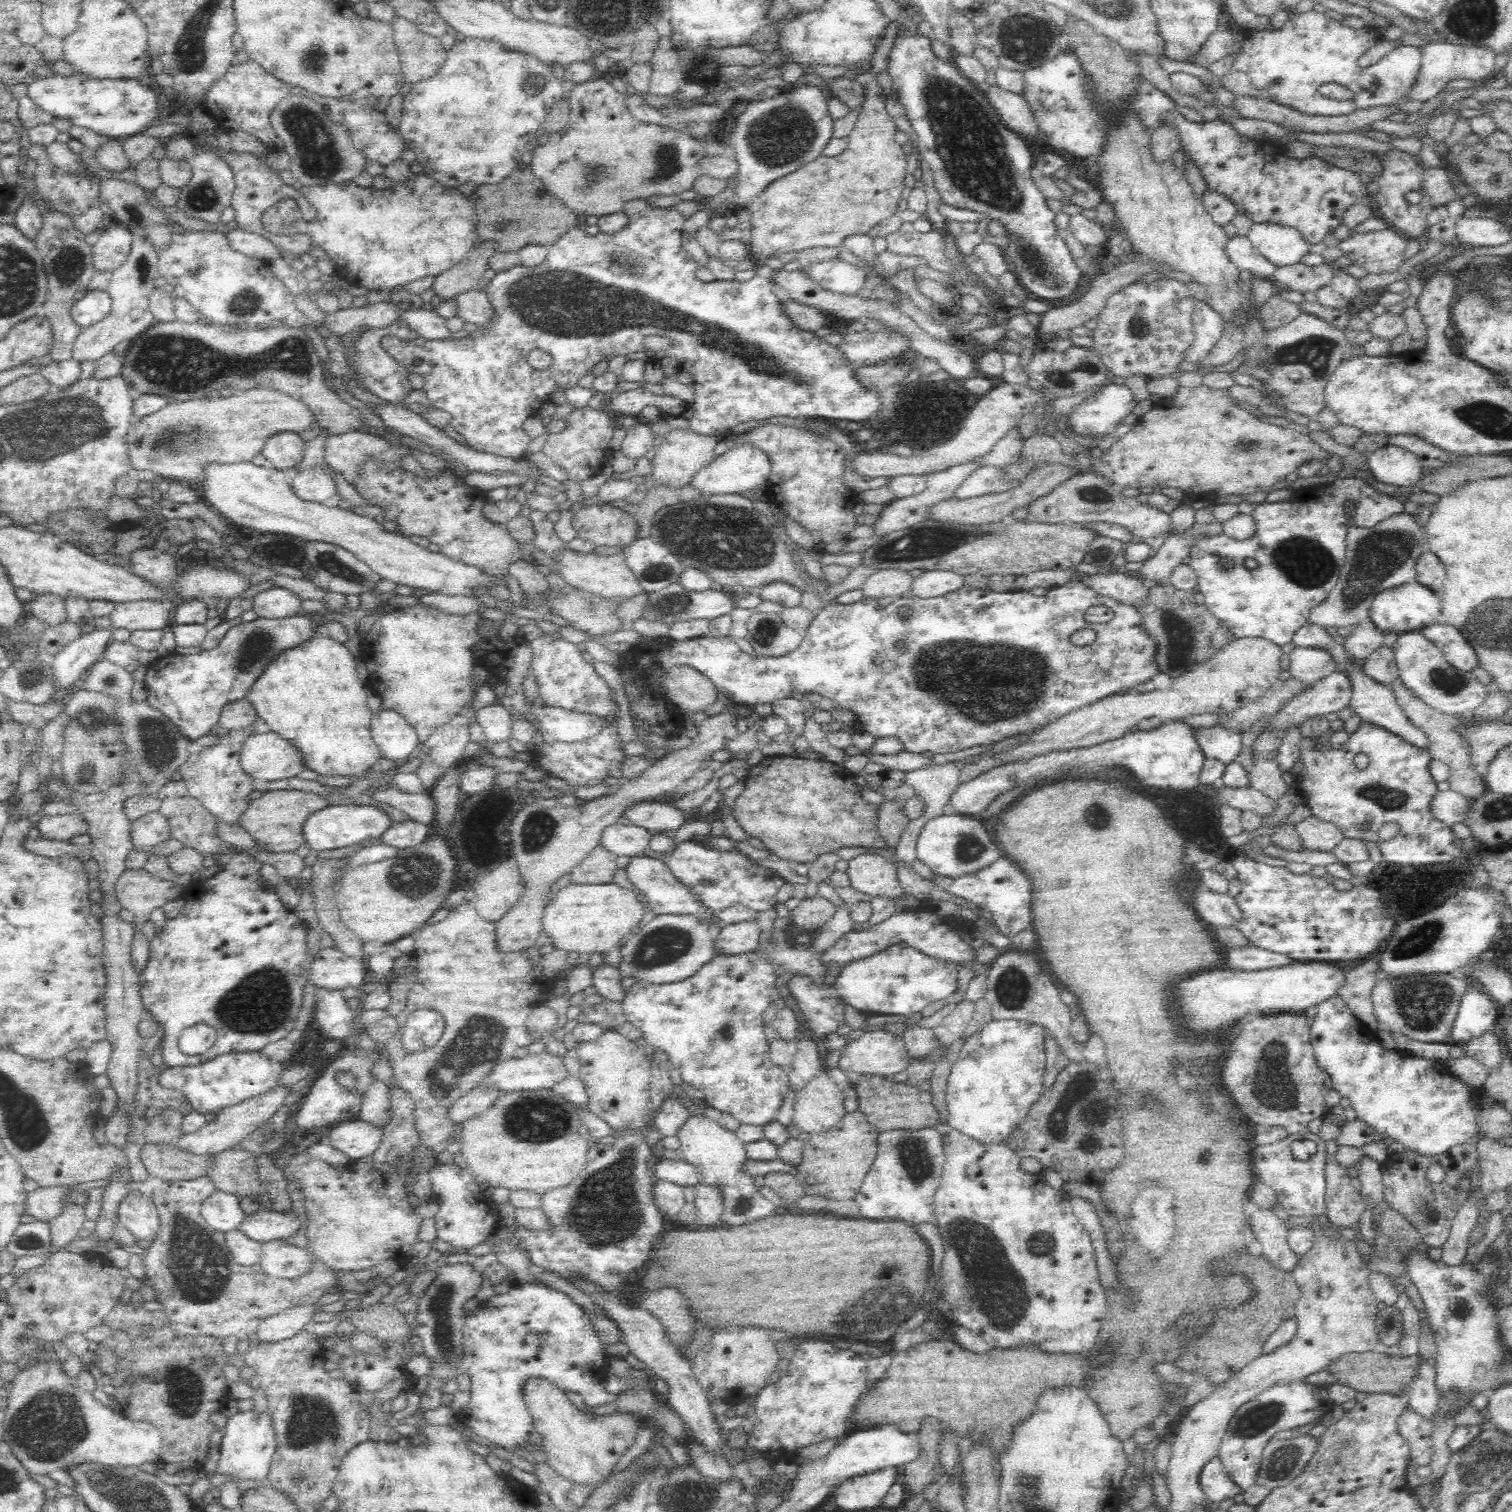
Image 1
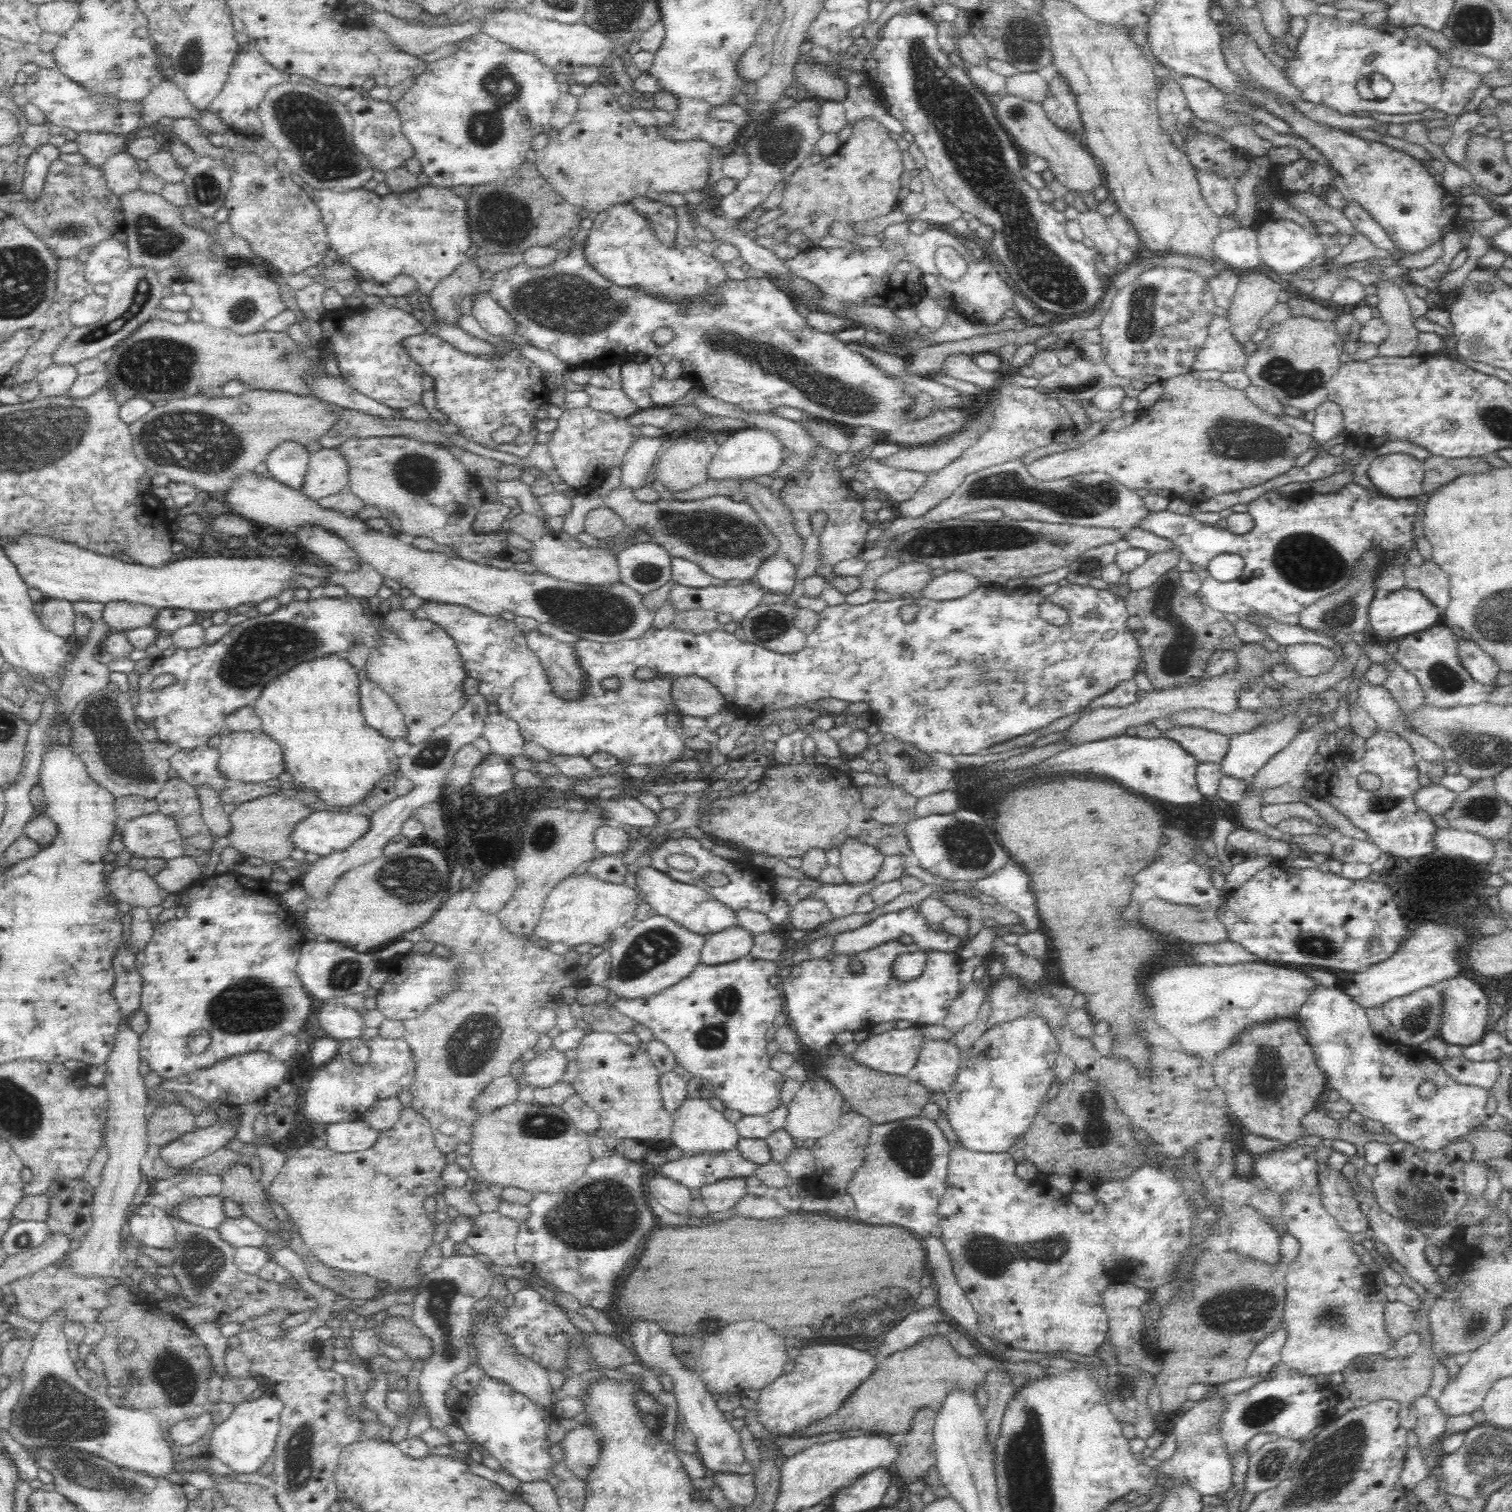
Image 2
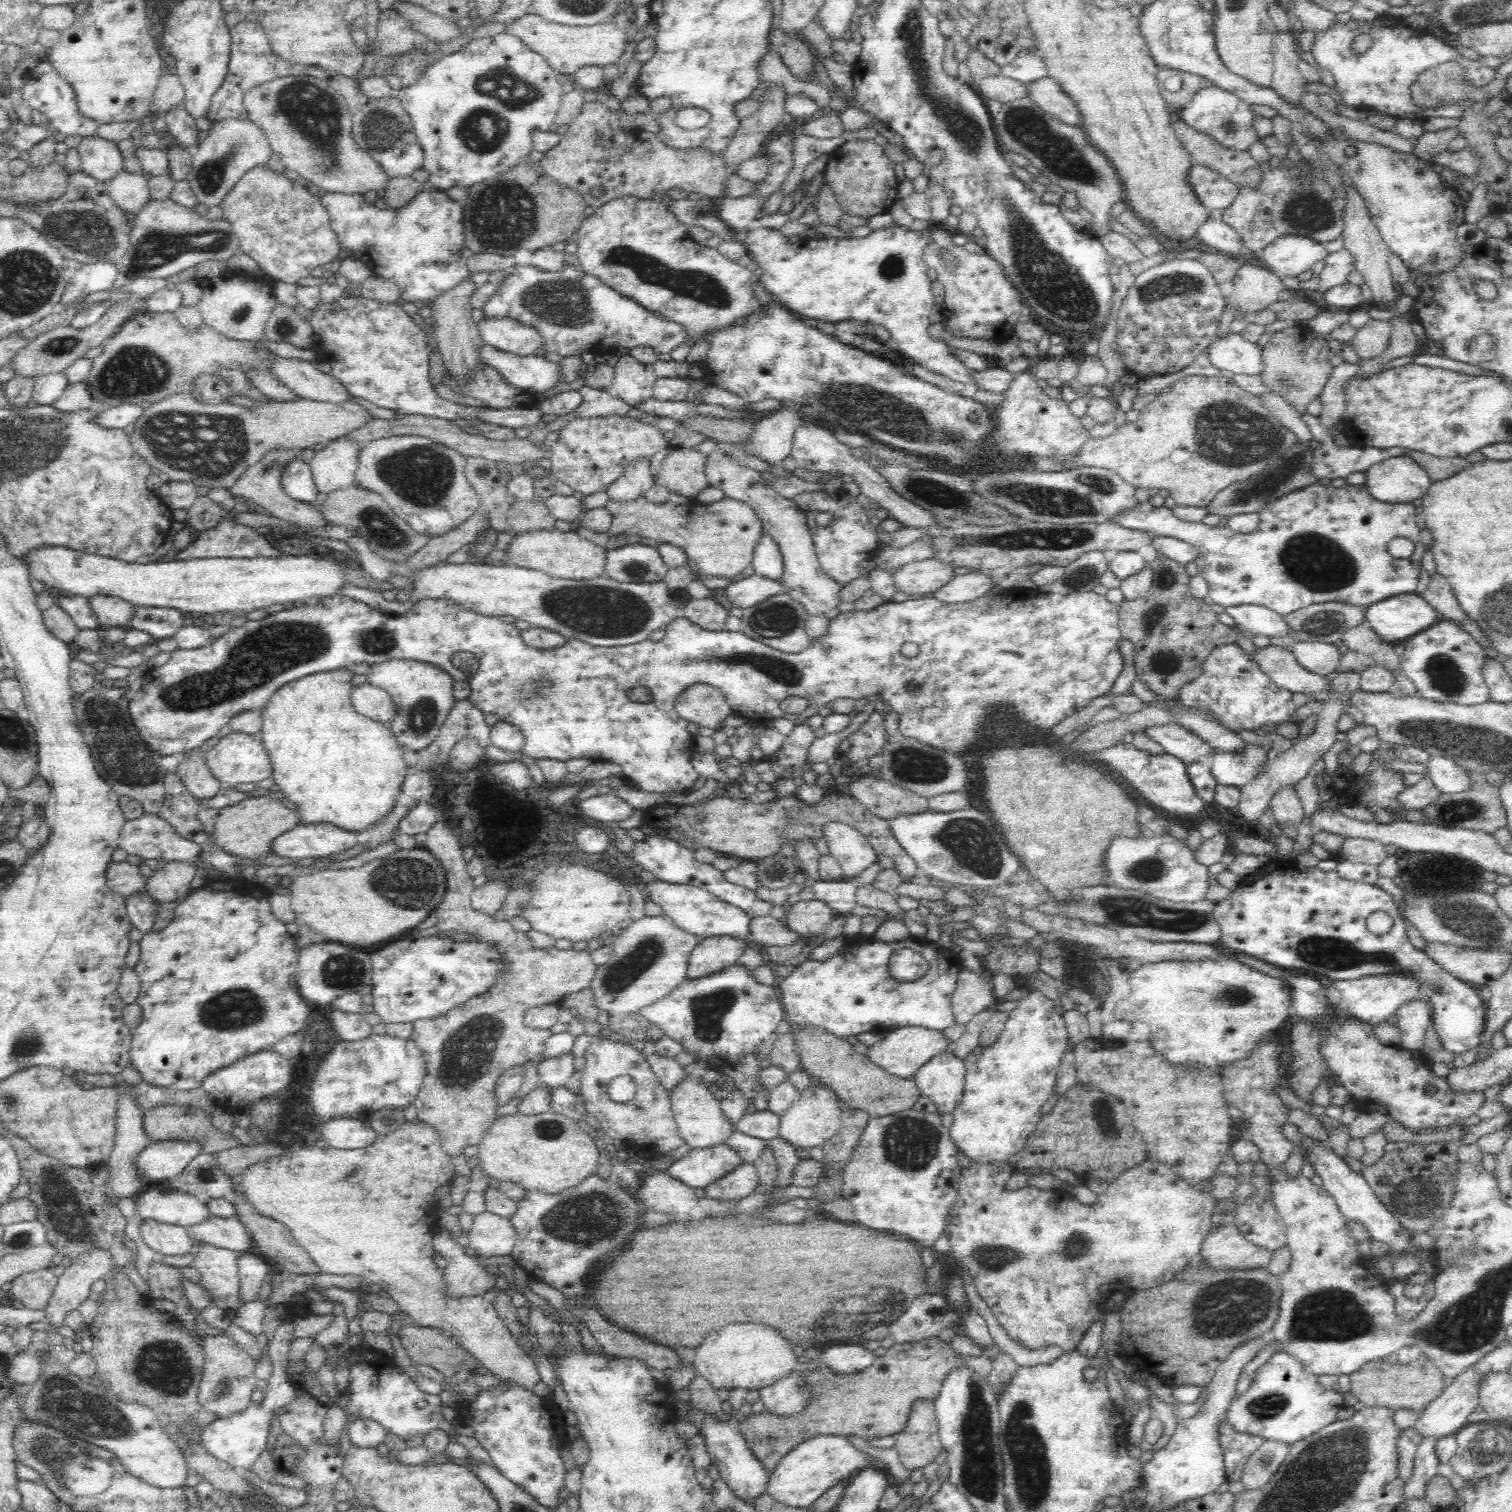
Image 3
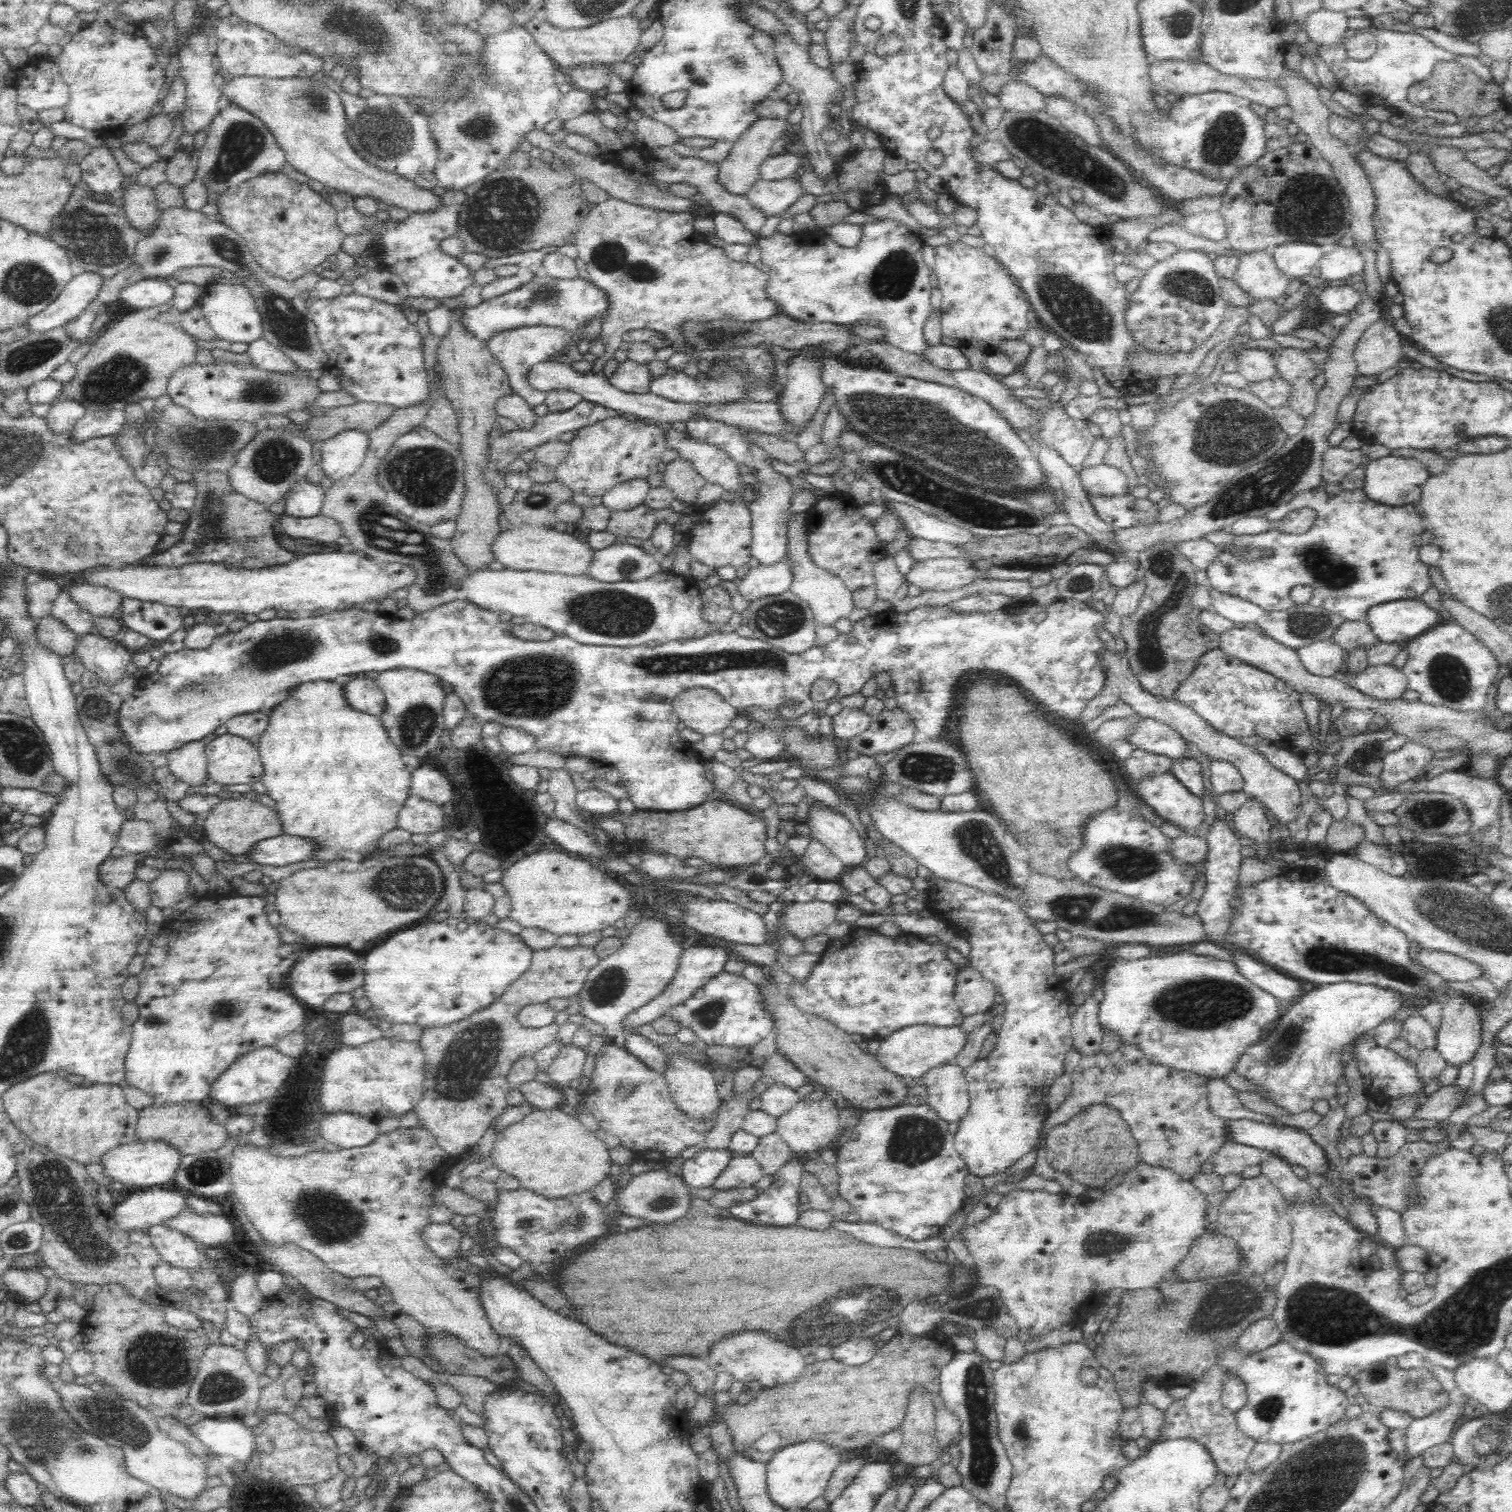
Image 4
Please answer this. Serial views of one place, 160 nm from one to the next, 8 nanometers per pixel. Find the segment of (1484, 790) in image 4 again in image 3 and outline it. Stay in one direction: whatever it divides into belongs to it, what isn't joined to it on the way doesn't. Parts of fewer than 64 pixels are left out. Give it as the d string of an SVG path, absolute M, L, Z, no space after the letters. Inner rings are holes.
M1431 755L1426 762L1429 778L1436 789L1444 794L1460 793L1469 790L1469 774L1442 755Z

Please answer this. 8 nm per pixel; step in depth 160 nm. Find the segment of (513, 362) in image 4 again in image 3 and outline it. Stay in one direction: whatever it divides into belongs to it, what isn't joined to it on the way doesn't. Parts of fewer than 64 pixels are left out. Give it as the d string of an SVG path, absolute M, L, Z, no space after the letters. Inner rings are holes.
M484 316L478 324L480 339L489 346L518 356L532 356L543 347L540 334L515 318Z

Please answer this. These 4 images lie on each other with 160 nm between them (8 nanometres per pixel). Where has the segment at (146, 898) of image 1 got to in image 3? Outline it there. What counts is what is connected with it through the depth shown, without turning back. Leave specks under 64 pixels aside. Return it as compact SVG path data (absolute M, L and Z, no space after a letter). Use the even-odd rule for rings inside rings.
M111 861L107 868L106 879L110 891L125 899L138 893L149 894L147 880L141 874L138 865L132 865L127 861Z

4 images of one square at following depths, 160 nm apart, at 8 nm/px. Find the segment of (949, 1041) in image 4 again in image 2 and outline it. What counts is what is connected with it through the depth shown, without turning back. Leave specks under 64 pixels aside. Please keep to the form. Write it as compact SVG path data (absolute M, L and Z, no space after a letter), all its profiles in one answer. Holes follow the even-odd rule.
M915 1027L870 1032L864 1041L857 1044L850 1059L884 1074L906 1077L913 1074L922 1040L924 1037Z

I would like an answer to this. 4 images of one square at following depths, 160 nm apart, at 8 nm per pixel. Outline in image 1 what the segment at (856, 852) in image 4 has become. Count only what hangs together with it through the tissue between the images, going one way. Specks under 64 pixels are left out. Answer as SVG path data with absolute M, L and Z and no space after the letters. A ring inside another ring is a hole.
M861 854L849 861L847 869L852 888L873 897L906 899L894 863L879 854Z

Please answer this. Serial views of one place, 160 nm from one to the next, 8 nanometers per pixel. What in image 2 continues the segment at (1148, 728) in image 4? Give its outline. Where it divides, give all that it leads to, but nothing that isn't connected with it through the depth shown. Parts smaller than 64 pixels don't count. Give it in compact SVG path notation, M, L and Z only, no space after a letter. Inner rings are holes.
M1178 726L1164 736L1176 740L1198 763L1212 762L1221 765L1226 754L1230 752L1230 737L1204 728Z

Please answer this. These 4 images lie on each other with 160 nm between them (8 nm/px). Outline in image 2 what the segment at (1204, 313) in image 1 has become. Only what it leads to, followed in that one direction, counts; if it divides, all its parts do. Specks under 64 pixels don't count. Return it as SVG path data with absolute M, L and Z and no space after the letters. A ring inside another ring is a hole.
M1216 314L1212 319L1206 341L1194 358L1193 370L1219 370L1222 373L1242 369L1247 356L1243 356L1243 345L1234 341L1229 321Z

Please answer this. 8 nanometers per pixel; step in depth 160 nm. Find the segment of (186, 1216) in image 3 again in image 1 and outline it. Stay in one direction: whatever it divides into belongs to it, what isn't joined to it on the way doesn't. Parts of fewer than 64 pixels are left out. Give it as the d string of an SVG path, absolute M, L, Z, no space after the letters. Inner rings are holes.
M214 1191L202 1205L202 1217L209 1227L224 1234L239 1229L248 1215L242 1210L241 1197L238 1194Z

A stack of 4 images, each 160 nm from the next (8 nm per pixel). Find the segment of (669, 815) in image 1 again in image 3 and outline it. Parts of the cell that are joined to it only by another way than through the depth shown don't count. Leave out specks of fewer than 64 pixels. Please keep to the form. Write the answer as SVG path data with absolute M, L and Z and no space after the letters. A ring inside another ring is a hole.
M615 792L588 798L580 802L579 806L588 818L607 824L624 822L636 812L635 808L619 798Z

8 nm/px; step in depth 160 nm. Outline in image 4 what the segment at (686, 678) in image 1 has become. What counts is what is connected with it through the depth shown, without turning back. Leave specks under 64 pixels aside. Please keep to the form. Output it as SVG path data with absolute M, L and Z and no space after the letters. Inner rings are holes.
M696 687L672 699L673 712L694 732L704 737L719 734L739 715L715 690Z

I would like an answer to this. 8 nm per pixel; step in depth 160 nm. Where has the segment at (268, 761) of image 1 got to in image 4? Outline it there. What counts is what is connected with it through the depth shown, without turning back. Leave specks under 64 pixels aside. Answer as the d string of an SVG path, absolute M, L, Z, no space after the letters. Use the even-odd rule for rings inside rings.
M224 734L206 746L207 772L211 782L226 787L262 781L264 766L256 743Z

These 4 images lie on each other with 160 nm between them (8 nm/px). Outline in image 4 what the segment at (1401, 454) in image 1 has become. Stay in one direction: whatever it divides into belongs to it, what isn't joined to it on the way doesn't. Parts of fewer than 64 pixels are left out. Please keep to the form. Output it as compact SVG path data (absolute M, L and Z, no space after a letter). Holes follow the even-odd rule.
M1388 455L1371 460L1365 466L1364 492L1370 500L1390 506L1418 504L1422 486L1430 478L1426 467L1415 458L1394 458Z

